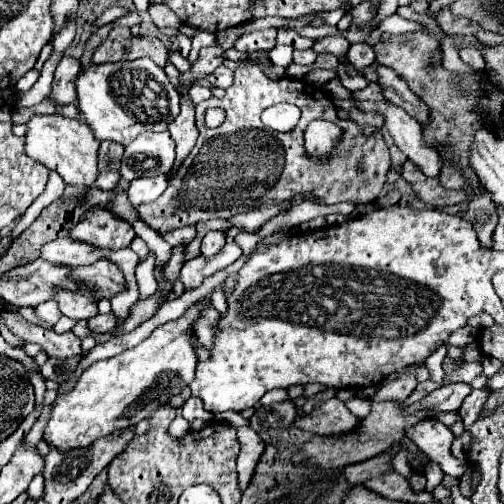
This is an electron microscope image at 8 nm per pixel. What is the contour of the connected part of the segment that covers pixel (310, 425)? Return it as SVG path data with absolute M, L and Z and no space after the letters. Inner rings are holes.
M334 397L328 399L320 409L314 409L310 415L298 417L294 425L322 437L332 437L354 431L360 425L360 419L352 415L340 399Z

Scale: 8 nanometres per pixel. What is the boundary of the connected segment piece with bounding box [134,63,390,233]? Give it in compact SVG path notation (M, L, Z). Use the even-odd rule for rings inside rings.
M256 63L234 71L234 85L228 87L222 99L208 99L196 105L196 125L200 137L188 159L168 175L168 189L154 203L134 207L138 217L158 233L168 233L178 227L196 225L216 217L228 219L236 213L272 205L296 195L314 195L320 205L336 205L342 201L372 203L387 181L390 153L380 133L364 137L352 121L338 119L336 107L324 93L302 93L304 83L296 79L268 79ZM276 103L294 103L302 109L298 127L290 133L278 133L260 125L260 115ZM222 107L226 119L216 129L204 125L206 109ZM314 119L334 121L342 129L340 143L328 155L328 161L314 161L304 149L304 129ZM362 163L364 171L356 167Z

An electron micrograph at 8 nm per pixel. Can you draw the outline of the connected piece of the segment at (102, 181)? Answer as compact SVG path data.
M106 171L106 173L100 173L100 179L96 181L96 187L110 191L110 189L114 189L118 185L118 181L120 181L118 171Z

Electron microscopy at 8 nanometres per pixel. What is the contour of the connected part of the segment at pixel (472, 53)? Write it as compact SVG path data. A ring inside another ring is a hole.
M472 47L462 49L462 51L460 51L460 59L462 59L464 63L468 63L468 65L470 65L472 69L476 69L476 71L484 71L484 57L482 57L480 49L472 49Z

